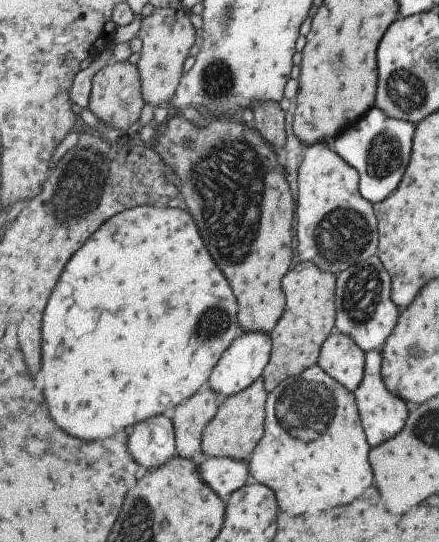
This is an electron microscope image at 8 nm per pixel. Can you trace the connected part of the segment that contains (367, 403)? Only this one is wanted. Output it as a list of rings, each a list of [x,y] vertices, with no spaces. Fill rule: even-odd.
[[[379,350],[369,351],[365,354],[364,375],[353,393],[363,434],[369,447],[379,446],[399,434],[404,428],[407,415],[410,412],[408,405],[386,391],[379,374],[380,364],[381,354]]]

